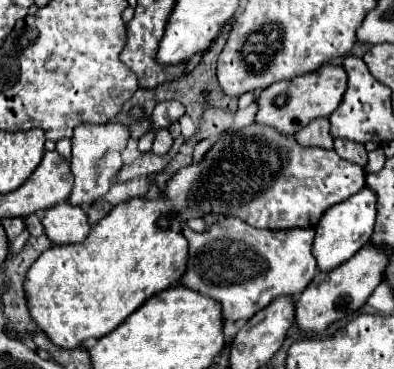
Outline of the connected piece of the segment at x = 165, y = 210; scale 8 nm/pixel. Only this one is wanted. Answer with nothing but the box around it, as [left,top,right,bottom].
[25,123,365,349]

